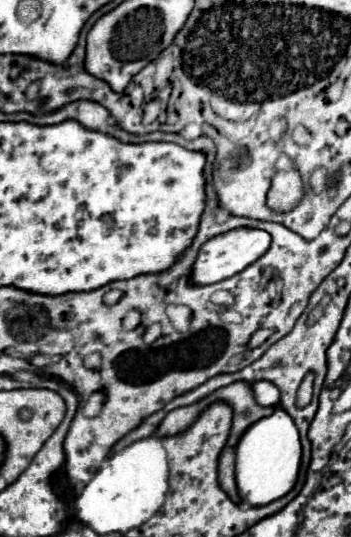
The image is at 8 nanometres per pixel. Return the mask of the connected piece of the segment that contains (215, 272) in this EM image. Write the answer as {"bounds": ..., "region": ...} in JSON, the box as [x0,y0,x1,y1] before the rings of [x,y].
{"bounds":[192,227,272,285],"region":[[[238,227],[238,229],[232,229],[228,233],[216,235],[214,239],[210,239],[202,245],[198,259],[194,263],[192,281],[198,285],[210,285],[210,283],[218,283],[222,279],[228,279],[228,277],[236,275],[238,271],[246,269],[248,265],[252,265],[254,261],[258,261],[270,249],[270,243],[272,243],[272,237],[264,229]]]}

